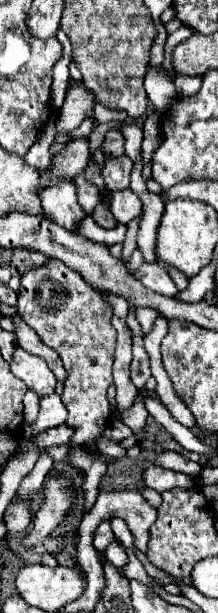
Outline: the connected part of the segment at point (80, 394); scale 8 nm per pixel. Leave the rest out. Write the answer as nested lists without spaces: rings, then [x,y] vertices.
[[[49,259],[45,265],[31,267],[23,273],[17,311],[41,341],[59,353],[69,373],[61,399],[69,411],[65,425],[75,429],[71,443],[77,447],[99,437],[111,419],[107,389],[113,383],[111,365],[117,337],[117,331],[111,325],[113,307],[77,271],[59,259]]]

